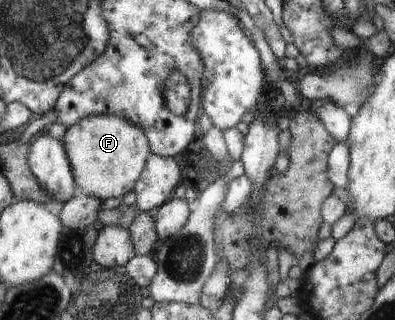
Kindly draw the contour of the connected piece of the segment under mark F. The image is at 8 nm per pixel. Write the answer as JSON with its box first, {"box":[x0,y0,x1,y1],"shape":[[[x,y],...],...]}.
{"box":[62,115,151,200],"shape":[[[113,115],[89,116],[66,128],[62,138],[65,154],[72,164],[78,192],[99,200],[121,198],[136,184],[151,158],[148,135],[140,126]]]}

